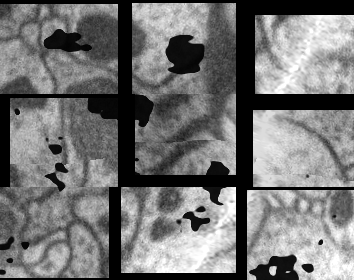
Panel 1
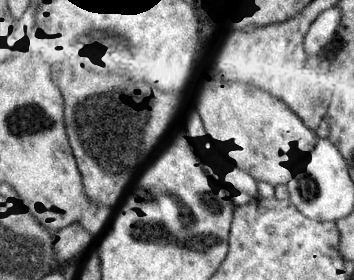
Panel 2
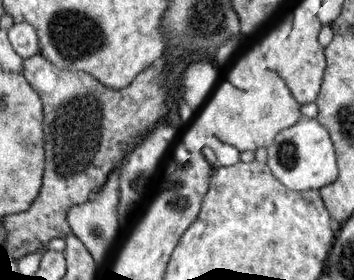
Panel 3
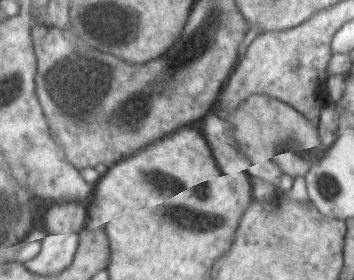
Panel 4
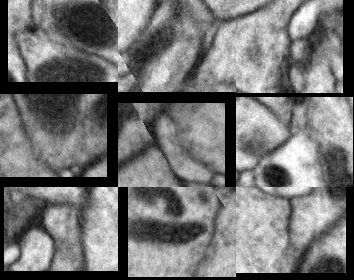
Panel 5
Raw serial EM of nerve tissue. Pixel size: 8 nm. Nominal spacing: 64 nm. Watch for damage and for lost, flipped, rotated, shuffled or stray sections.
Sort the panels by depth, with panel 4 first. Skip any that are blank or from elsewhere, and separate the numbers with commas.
4, 5, 2, 1, 3

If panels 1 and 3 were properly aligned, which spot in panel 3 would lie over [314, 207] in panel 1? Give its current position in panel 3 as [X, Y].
[262, 159]

